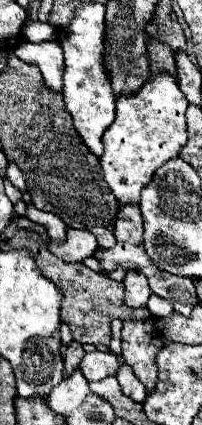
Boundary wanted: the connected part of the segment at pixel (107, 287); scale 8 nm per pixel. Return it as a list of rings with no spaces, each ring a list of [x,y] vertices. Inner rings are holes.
[[[30,237],[30,243],[24,247],[32,251],[42,275],[46,275],[50,281],[58,283],[58,287],[62,287],[64,303],[62,303],[60,317],[62,317],[62,323],[66,323],[70,327],[72,337],[78,343],[94,343],[94,345],[104,343],[104,345],[108,345],[112,319],[140,319],[140,321],[144,321],[150,317],[150,311],[146,307],[130,311],[130,307],[124,305],[124,289],[126,287],[122,281],[114,281],[106,273],[94,273],[86,265],[64,263],[58,257],[52,257],[52,253],[48,253],[46,247],[40,247],[38,241],[34,241],[32,237]]]

